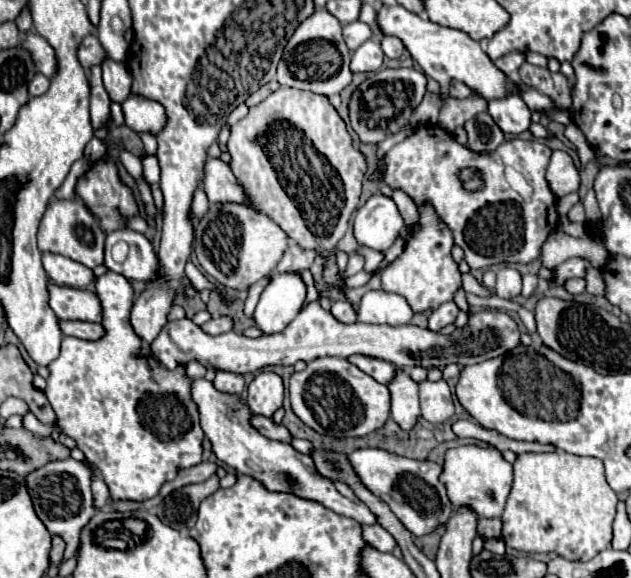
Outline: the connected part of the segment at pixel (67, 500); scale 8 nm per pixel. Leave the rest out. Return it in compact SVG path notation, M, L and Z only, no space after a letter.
M69 457L65 461L47 463L45 467L33 471L33 475L27 477L27 487L29 487L29 493L31 493L39 519L45 523L45 527L51 533L61 535L67 543L63 561L69 559L71 555L75 555L75 547L79 545L79 533L89 523L89 519L95 515L93 497L91 497L91 489L89 489L91 473L93 473L91 465L79 463Z

